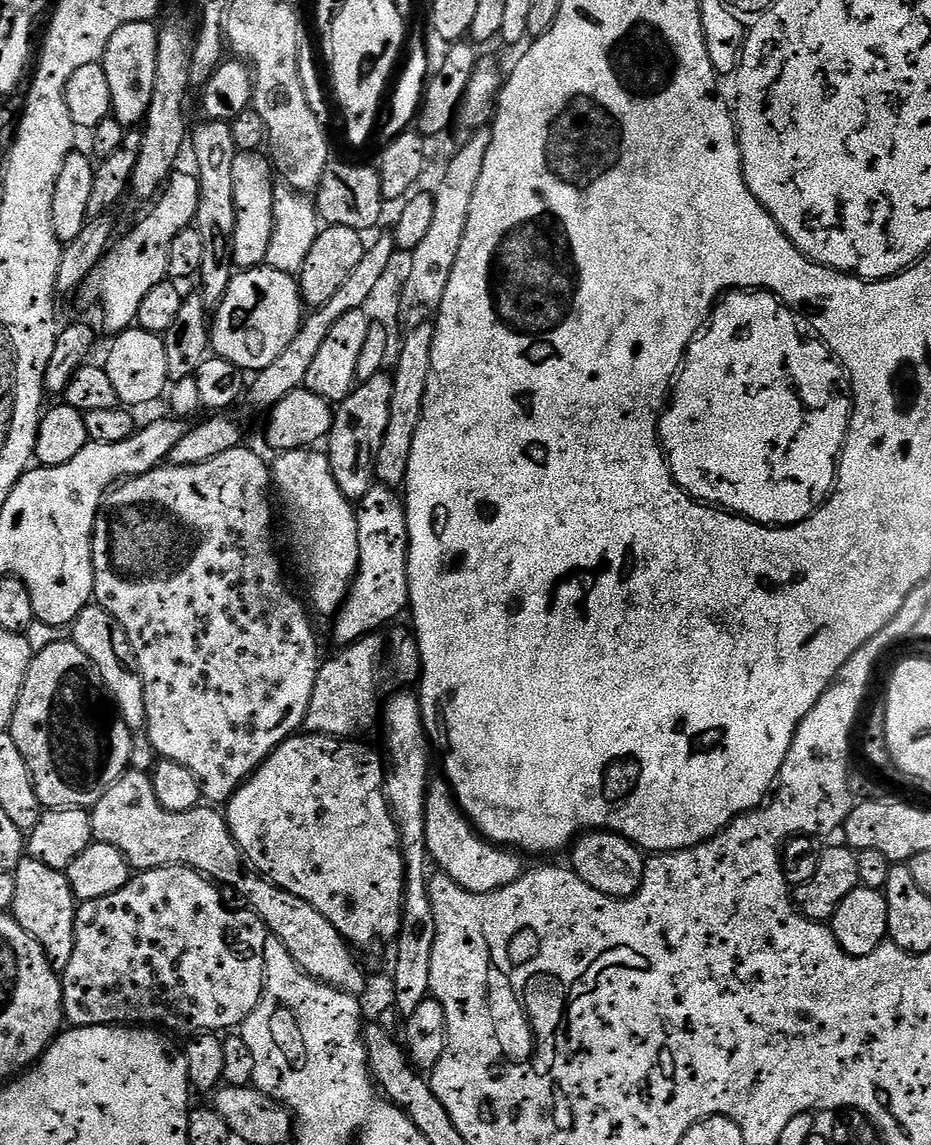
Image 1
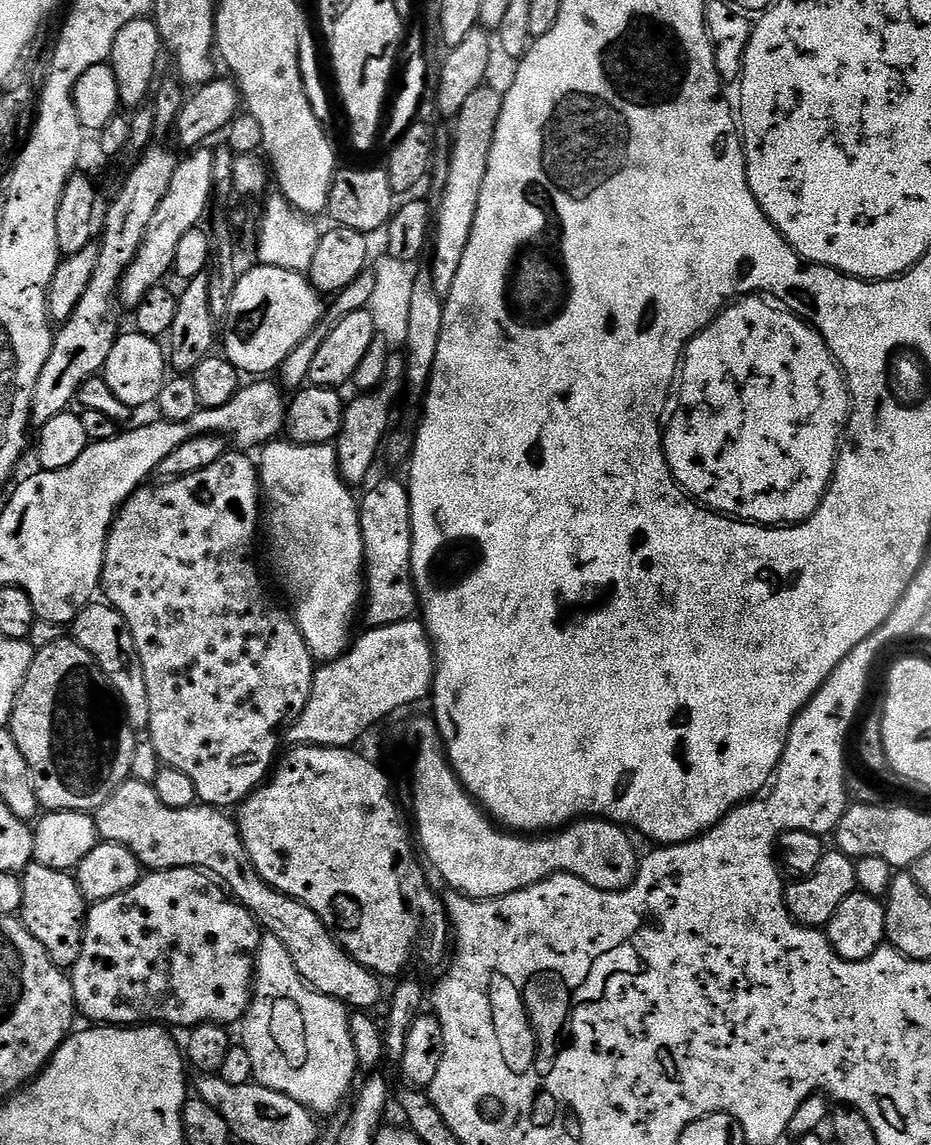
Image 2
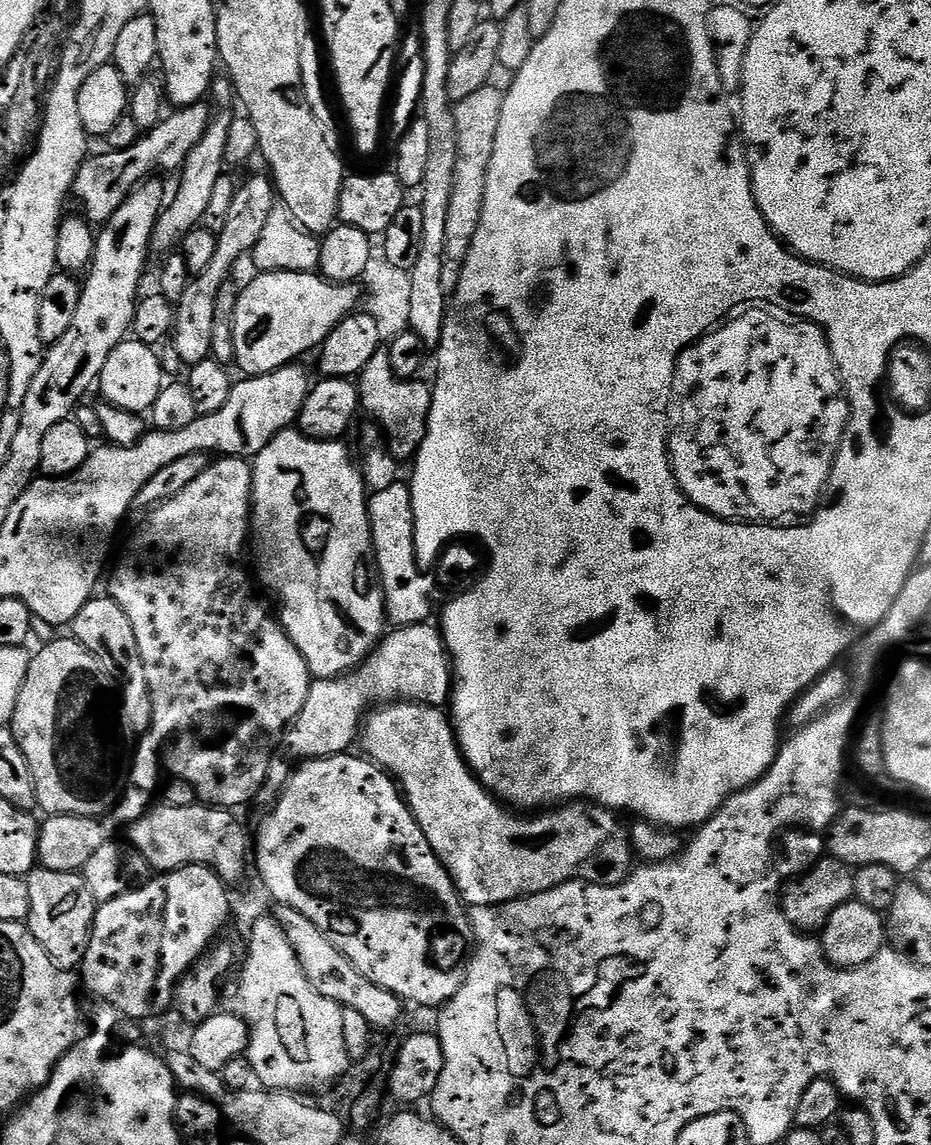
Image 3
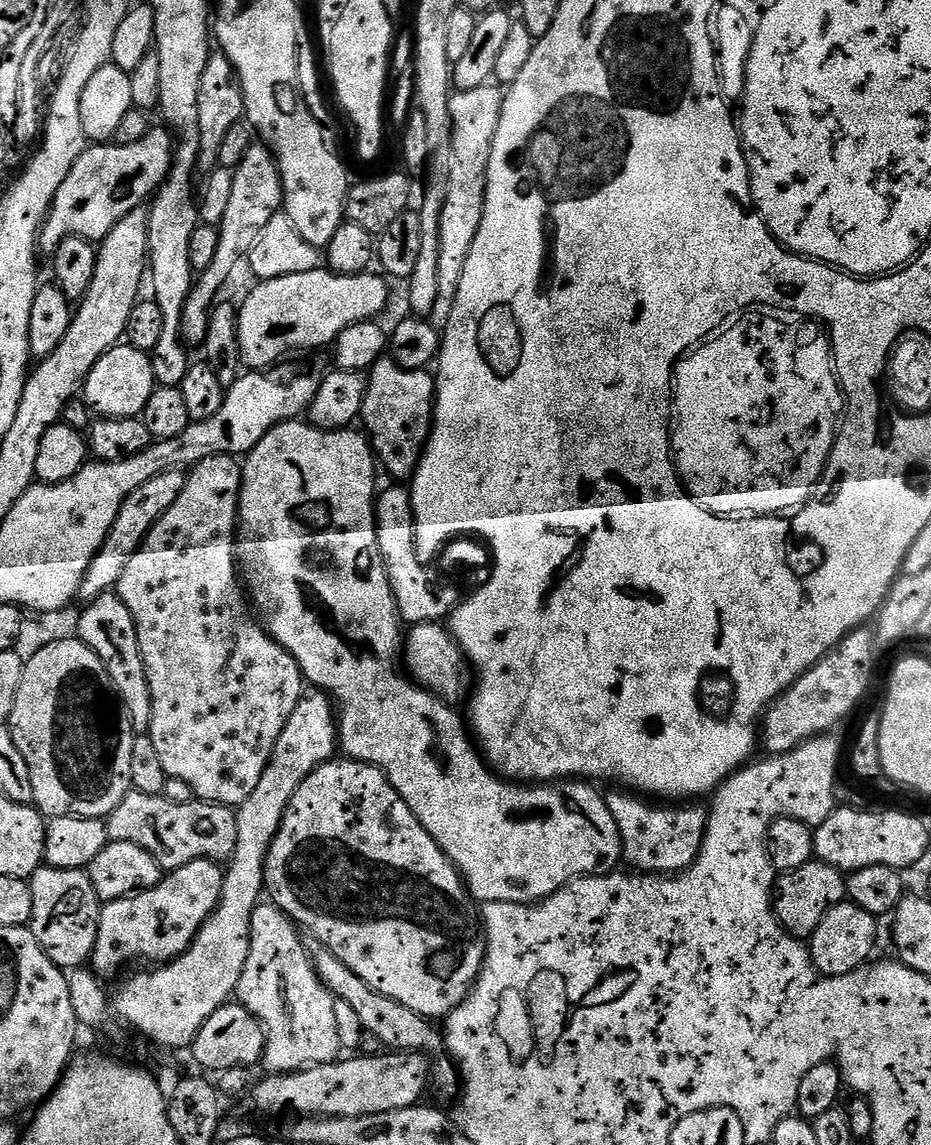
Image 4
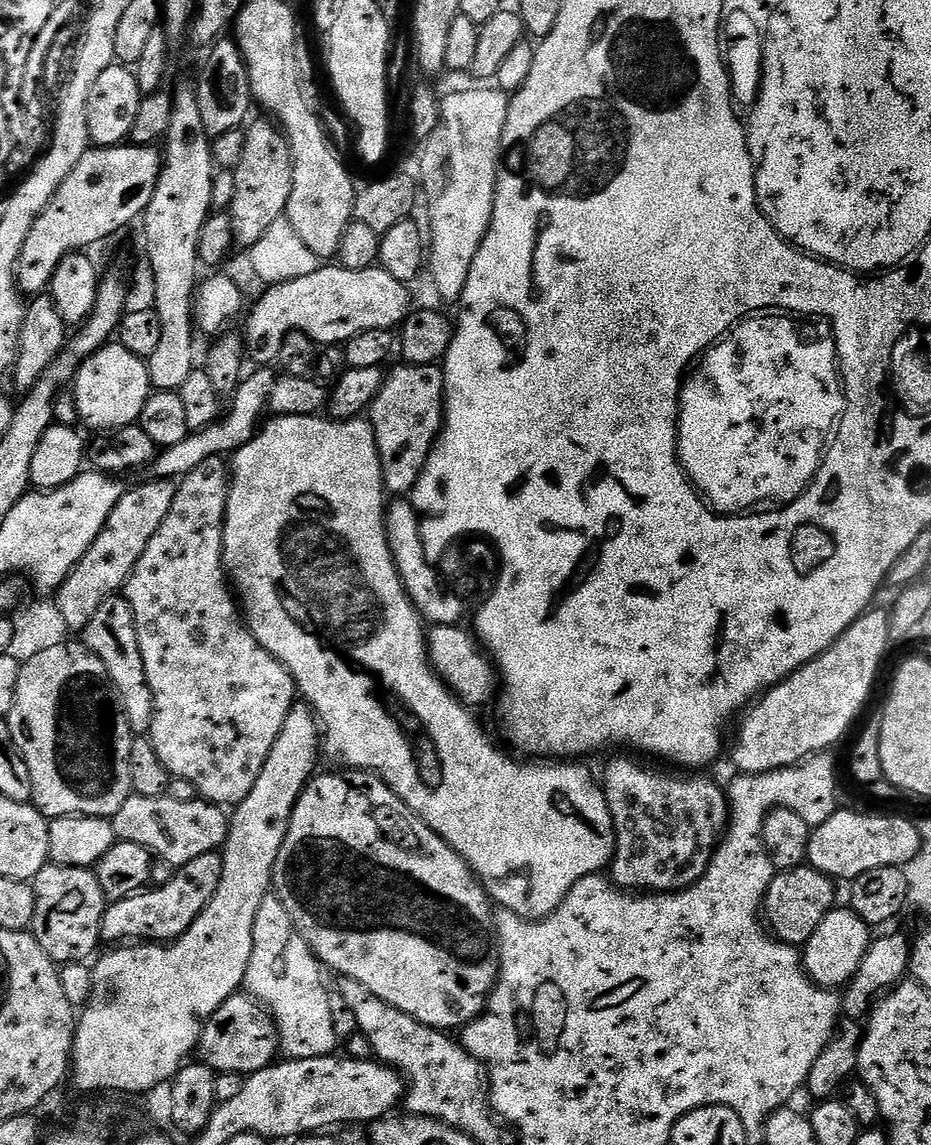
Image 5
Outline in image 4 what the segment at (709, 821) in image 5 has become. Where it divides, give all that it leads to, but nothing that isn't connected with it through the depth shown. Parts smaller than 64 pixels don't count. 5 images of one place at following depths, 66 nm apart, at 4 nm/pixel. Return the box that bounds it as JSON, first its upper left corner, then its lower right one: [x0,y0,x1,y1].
[606,790,708,876]

